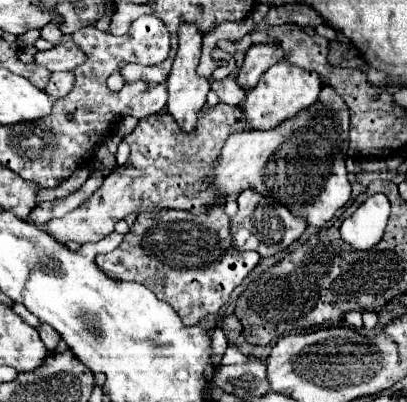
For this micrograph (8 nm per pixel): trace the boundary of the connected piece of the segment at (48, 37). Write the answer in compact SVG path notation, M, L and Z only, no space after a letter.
M51 21L49 25L45 25L45 27L41 29L41 37L43 37L45 41L57 45L57 43L61 41L61 37L63 37L63 33L61 33L61 29L59 29L59 23L57 23L57 21Z

